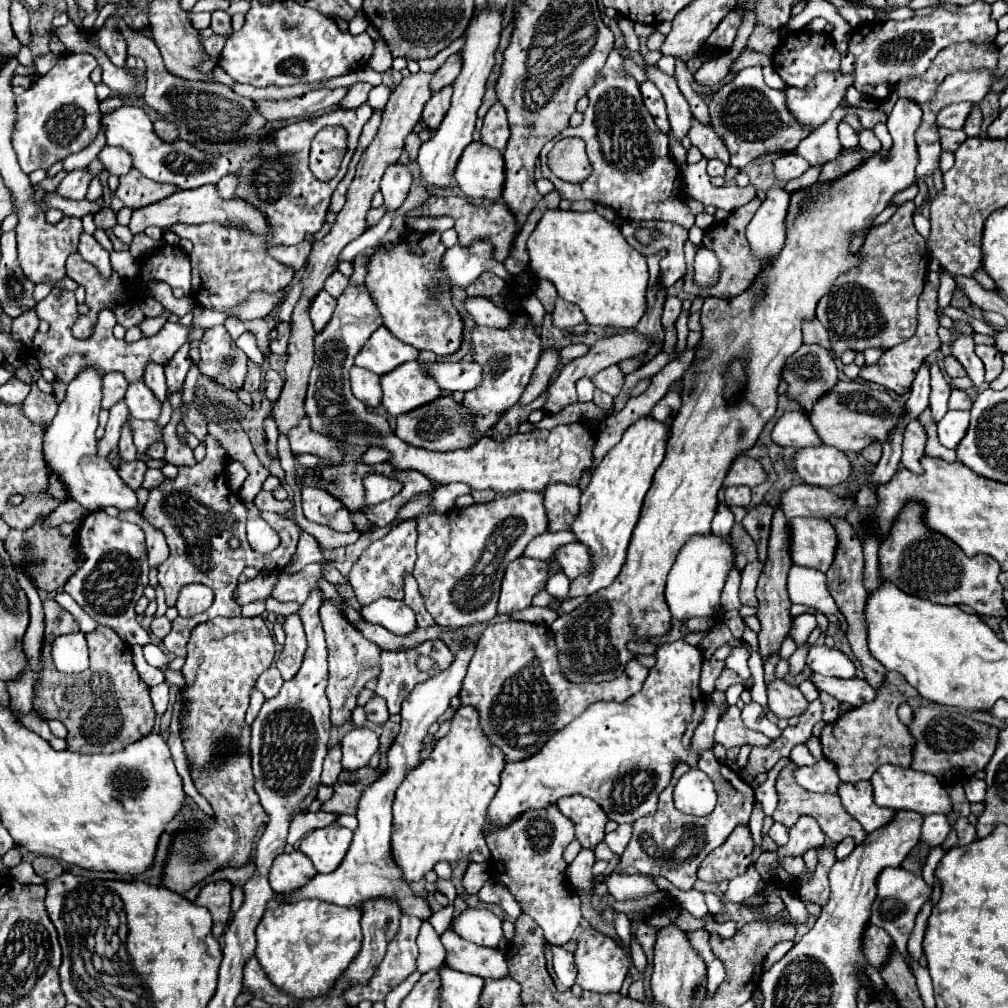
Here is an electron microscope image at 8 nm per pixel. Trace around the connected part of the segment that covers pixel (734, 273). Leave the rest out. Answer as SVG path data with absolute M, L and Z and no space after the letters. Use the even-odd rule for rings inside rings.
M754 198L754 200L748 202L746 206L738 208L736 212L732 212L732 214L728 216L728 220L724 220L724 222L712 226L712 228L708 228L708 232L704 234L704 242L702 242L702 244L704 244L706 248L710 248L710 250L718 256L718 262L720 262L720 278L718 278L718 282L716 282L712 288L700 288L700 286L694 284L694 280L692 280L692 276L694 276L694 266L692 266L694 244L686 242L684 250L686 250L688 272L686 272L686 276L684 276L684 280L686 280L686 282L684 282L684 290L686 290L688 294L698 294L698 296L704 296L704 298L706 298L706 296L716 296L716 298L736 298L736 296L740 296L742 292L746 292L746 290L750 288L752 280L754 280L756 274L758 274L760 262L750 254L750 244L746 242L744 230L746 230L748 222L752 220L752 216L756 214L758 208L760 208L760 198Z

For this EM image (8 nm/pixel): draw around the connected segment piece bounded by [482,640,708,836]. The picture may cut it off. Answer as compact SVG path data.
M672 642L662 644L656 652L656 666L650 670L644 688L628 698L626 702L594 702L586 708L574 722L564 726L558 734L554 734L534 756L524 758L520 762L508 762L500 788L494 800L488 806L486 824L482 828L484 836L492 828L504 828L518 820L528 810L542 810L556 804L560 798L580 794L592 798L610 820L618 824L636 822L642 816L650 816L656 812L658 794L670 784L674 764L686 762L690 768L696 768L702 752L692 750L692 736L696 726L704 720L706 714L706 698L700 690L700 672L702 672L704 656L702 652L688 642Z

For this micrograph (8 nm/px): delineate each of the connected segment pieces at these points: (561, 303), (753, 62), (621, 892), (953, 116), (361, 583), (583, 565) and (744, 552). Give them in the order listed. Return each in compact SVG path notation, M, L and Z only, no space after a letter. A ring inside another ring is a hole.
M564 298L556 300L556 308L554 308L554 314L552 314L552 320L554 320L554 326L558 326L560 330L566 330L566 328L572 328L572 326L584 322L582 312L578 310L578 306L566 302Z
M744 46L742 52L740 52L740 56L732 62L730 72L736 74L736 72L740 72L742 68L748 68L748 66L762 66L762 68L764 68L764 66L772 66L772 60L770 60L770 56L766 56L766 54L754 52L754 50L750 50L748 46Z
M606 872L606 886L608 886L608 892L617 901L625 901L629 898L642 898L642 896L648 896L648 894L654 894L658 892L656 884L650 882L650 878L646 876L625 875L619 872Z
M970 102L950 104L950 106L946 106L946 108L940 110L936 122L938 122L938 126L946 126L946 128L952 128L952 130L958 130L958 128L964 126L970 108L972 108Z
M404 520L392 526L392 530L384 538L372 542L362 552L362 556L356 560L348 576L360 606L368 606L374 600L384 598L384 596L394 598L394 600L404 598L404 576L412 574L414 562L416 562L416 538L418 538L416 520Z
M570 542L570 544L556 548L552 558L562 566L564 574L570 580L576 578L578 574L584 574L586 570L590 570L590 554L588 554L586 546L582 546L580 542Z
M734 524L730 536L732 536L732 542L736 546L736 568L742 570L748 562L756 560L754 540L750 538L750 534L746 532L746 528L742 524Z

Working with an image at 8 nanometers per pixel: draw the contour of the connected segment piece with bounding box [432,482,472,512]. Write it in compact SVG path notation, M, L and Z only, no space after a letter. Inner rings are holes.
M460 482L446 484L446 486L438 488L438 490L434 490L434 494L432 494L432 508L436 512L446 512L446 510L454 508L454 500L458 496L470 494L470 492L472 492L472 488L466 486L466 484L460 484Z

